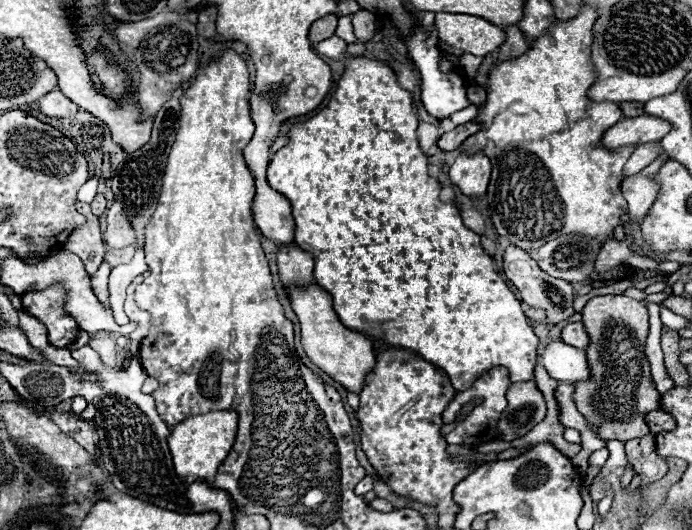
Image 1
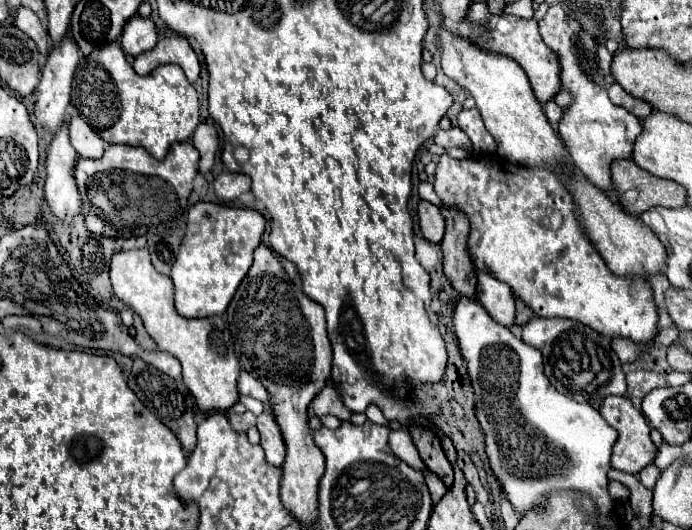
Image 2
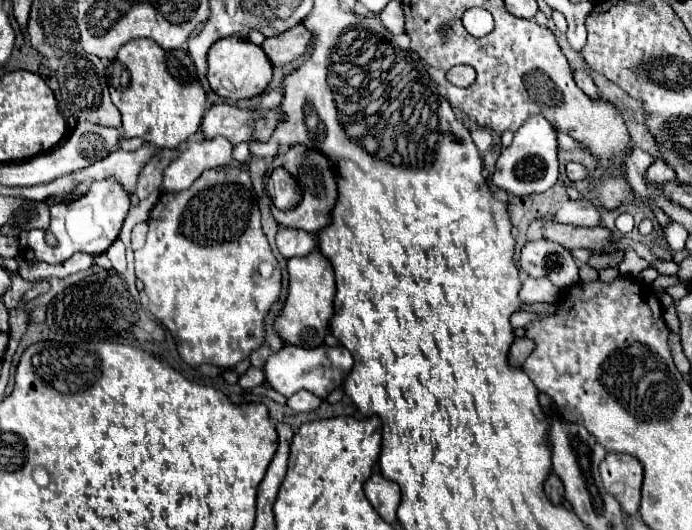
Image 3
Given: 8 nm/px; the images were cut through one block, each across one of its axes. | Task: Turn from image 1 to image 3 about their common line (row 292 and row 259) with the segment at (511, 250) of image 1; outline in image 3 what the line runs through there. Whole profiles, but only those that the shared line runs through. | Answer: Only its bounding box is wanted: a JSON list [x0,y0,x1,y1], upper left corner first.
[520,240,578,288]

